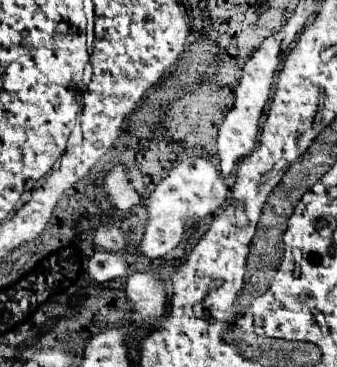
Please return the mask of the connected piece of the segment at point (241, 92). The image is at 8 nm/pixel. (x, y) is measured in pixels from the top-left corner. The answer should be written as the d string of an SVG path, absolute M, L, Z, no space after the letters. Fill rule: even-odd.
M293 15L287 25L277 31L275 35L267 37L261 47L251 55L251 59L245 63L243 67L243 77L239 81L239 87L235 89L235 105L231 107L231 111L225 115L221 127L219 127L219 135L217 135L217 157L219 157L219 171L223 177L227 177L235 165L245 157L249 155L253 149L255 149L255 143L257 143L257 131L259 131L259 119L261 119L261 113L263 113L263 107L267 105L269 101L269 95L271 95L271 81L273 81L273 75L277 71L277 67L281 65L283 61L283 49L289 47L299 31L305 27L305 19L303 17L297 17Z

